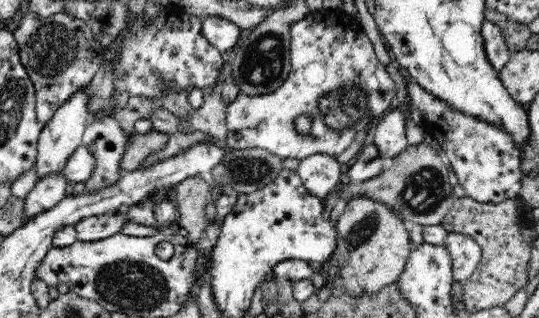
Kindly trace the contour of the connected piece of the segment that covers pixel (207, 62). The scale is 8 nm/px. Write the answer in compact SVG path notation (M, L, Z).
M182 16L179 29L174 29L164 20L143 25L138 17L132 25L132 33L126 35L122 53L114 65L117 105L126 107L132 95L146 95L158 103L164 82L172 82L174 88L186 93L190 85L204 89L216 84L222 69L221 54L201 33L201 18L198 16Z

